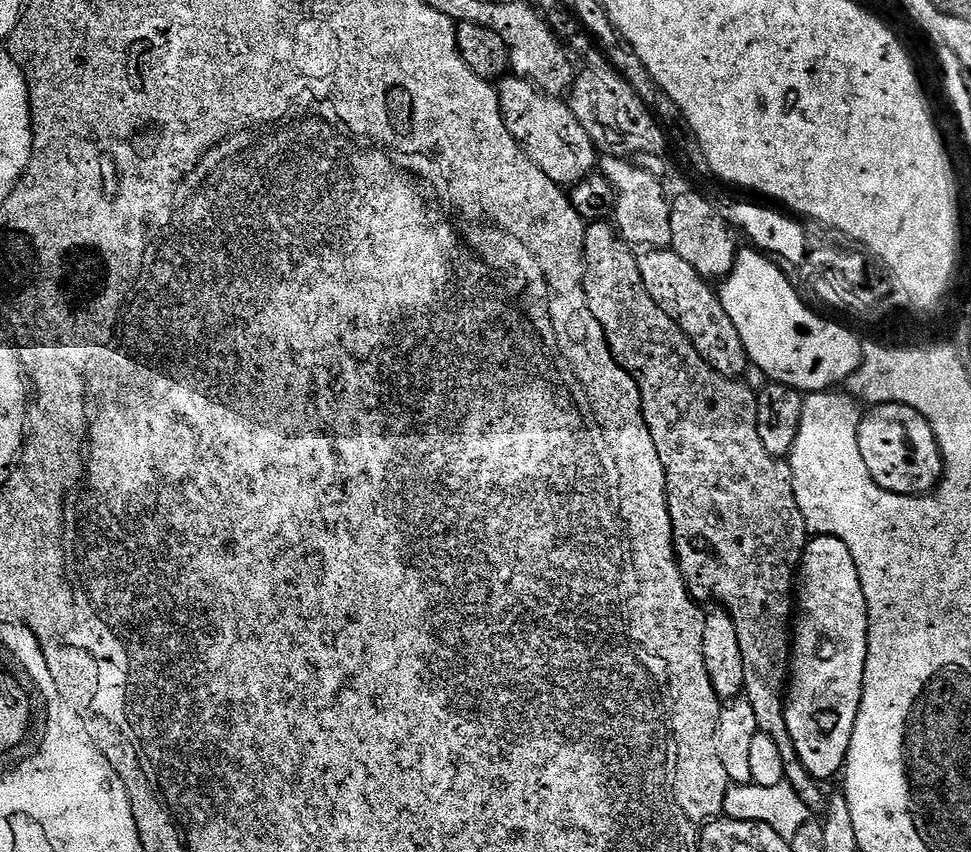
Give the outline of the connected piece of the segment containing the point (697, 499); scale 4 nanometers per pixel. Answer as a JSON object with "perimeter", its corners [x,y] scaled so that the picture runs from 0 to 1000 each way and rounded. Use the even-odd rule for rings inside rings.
{"perimeter":[[[610,261],[601,270],[601,344],[604,354],[608,359],[608,369],[616,373],[616,383],[620,383],[622,396],[626,403],[630,419],[636,425],[641,434],[653,444],[653,448],[659,459],[661,467],[661,486],[665,491],[665,500],[669,505],[669,514],[674,514],[674,523],[678,527],[678,538],[682,538],[682,547],[686,556],[686,575],[688,576],[688,597],[690,599],[690,613],[692,614],[692,635],[696,642],[696,658],[700,662],[700,673],[704,675],[704,682],[709,685],[709,692],[718,705],[724,707],[734,700],[736,708],[750,719],[750,724],[756,730],[756,739],[760,739],[760,758],[764,763],[764,791],[766,792],[765,820],[772,824],[777,832],[777,843],[781,843],[781,852],[784,859],[788,859],[797,871],[801,873],[801,881],[805,885],[807,896],[807,913],[811,924],[830,941],[833,954],[848,954],[851,948],[851,930],[848,930],[846,917],[839,915],[826,899],[822,885],[818,880],[818,871],[814,866],[814,857],[809,852],[809,838],[807,837],[807,823],[809,820],[809,804],[814,797],[814,734],[818,728],[818,682],[822,676],[824,656],[828,649],[828,642],[832,640],[834,626],[830,613],[826,608],[826,599],[822,599],[822,585],[818,580],[816,569],[816,546],[811,539],[800,538],[793,533],[785,523],[785,514],[781,511],[781,477],[779,475],[779,460],[770,457],[765,445],[751,444],[739,439],[715,411],[711,397],[696,381],[694,373],[669,350],[665,336],[661,331],[659,320],[659,308],[652,288],[648,286],[633,266],[626,261]]]}

